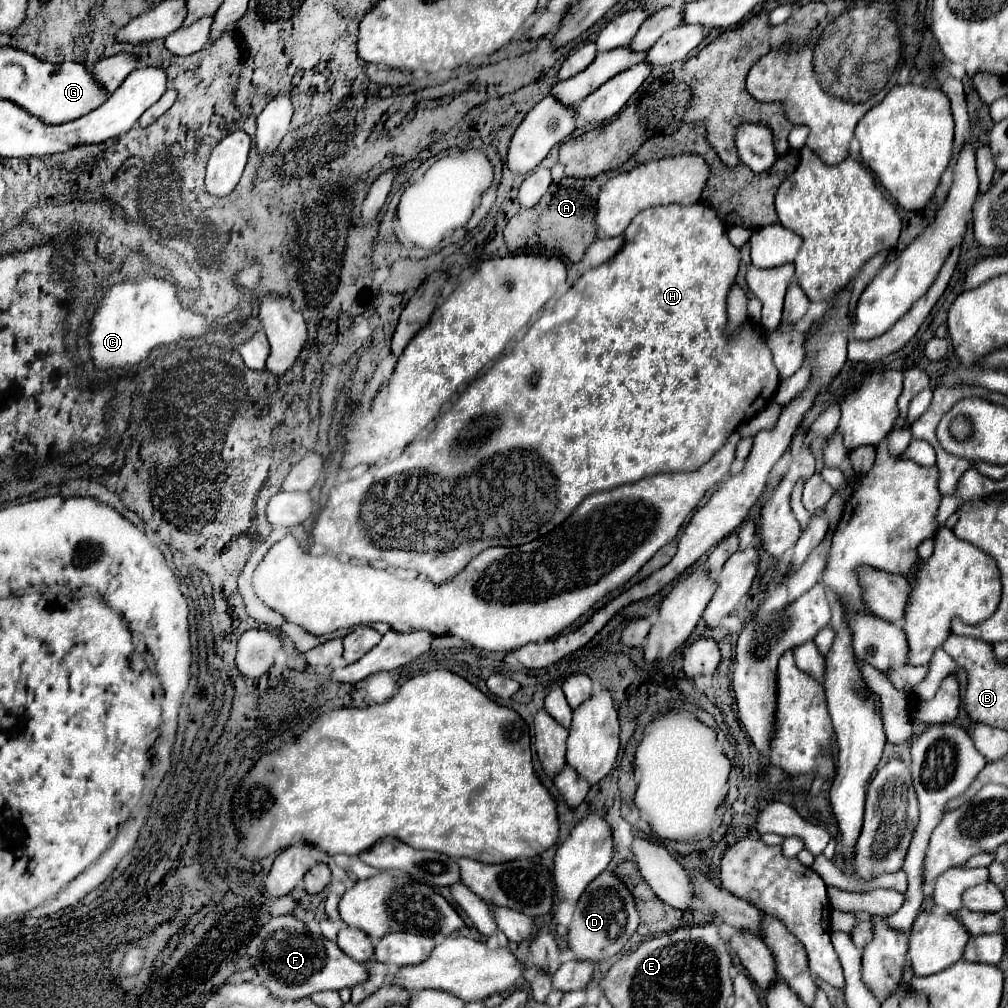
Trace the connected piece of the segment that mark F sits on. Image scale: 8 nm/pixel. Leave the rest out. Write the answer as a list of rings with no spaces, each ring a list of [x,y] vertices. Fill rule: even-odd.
[[[282,915],[266,923],[256,939],[252,939],[248,953],[258,959],[258,977],[256,981],[264,983],[274,995],[282,999],[302,999],[316,991],[340,991],[344,987],[354,987],[368,981],[370,971],[364,963],[356,963],[348,957],[334,941],[324,939],[320,933],[312,933],[306,925],[292,917]]]

